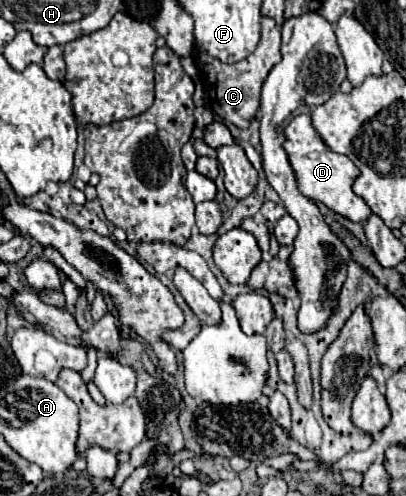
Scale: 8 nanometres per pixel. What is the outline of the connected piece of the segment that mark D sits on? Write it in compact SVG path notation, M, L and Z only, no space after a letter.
M298 114L292 118L292 122L284 128L282 132L284 136L284 150L288 154L290 166L296 174L296 182L298 182L298 190L308 196L310 200L322 202L326 204L330 210L334 210L336 214L346 216L352 222L364 222L370 216L370 208L368 204L354 194L352 184L356 180L356 176L360 174L360 170L356 168L356 164L342 154L332 152L320 138L320 134L314 130L312 120L308 114Z

